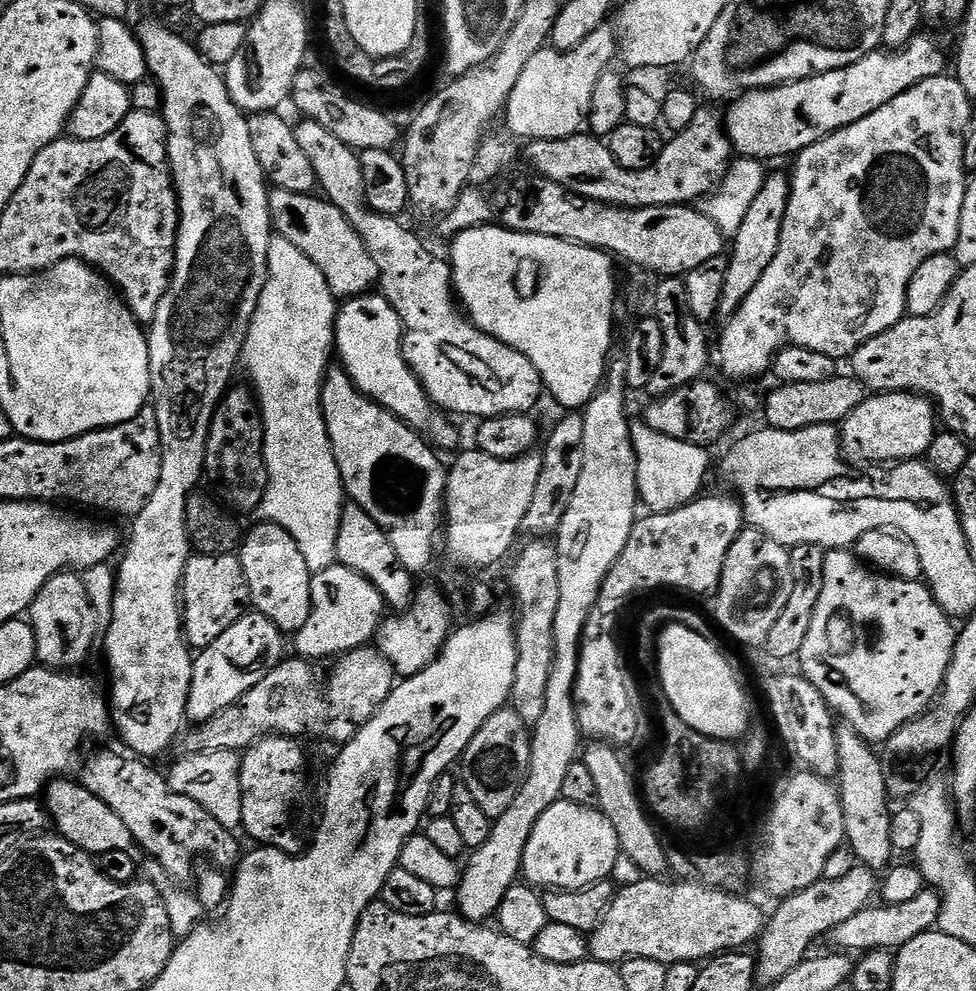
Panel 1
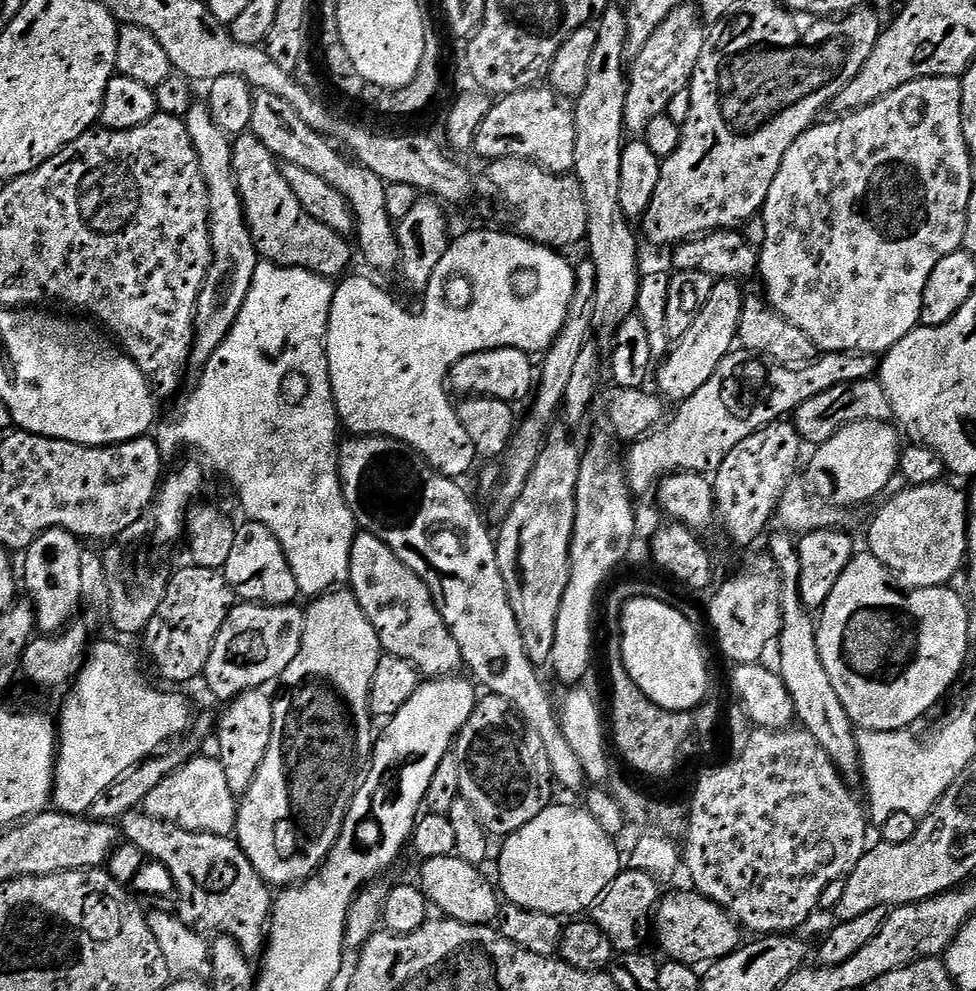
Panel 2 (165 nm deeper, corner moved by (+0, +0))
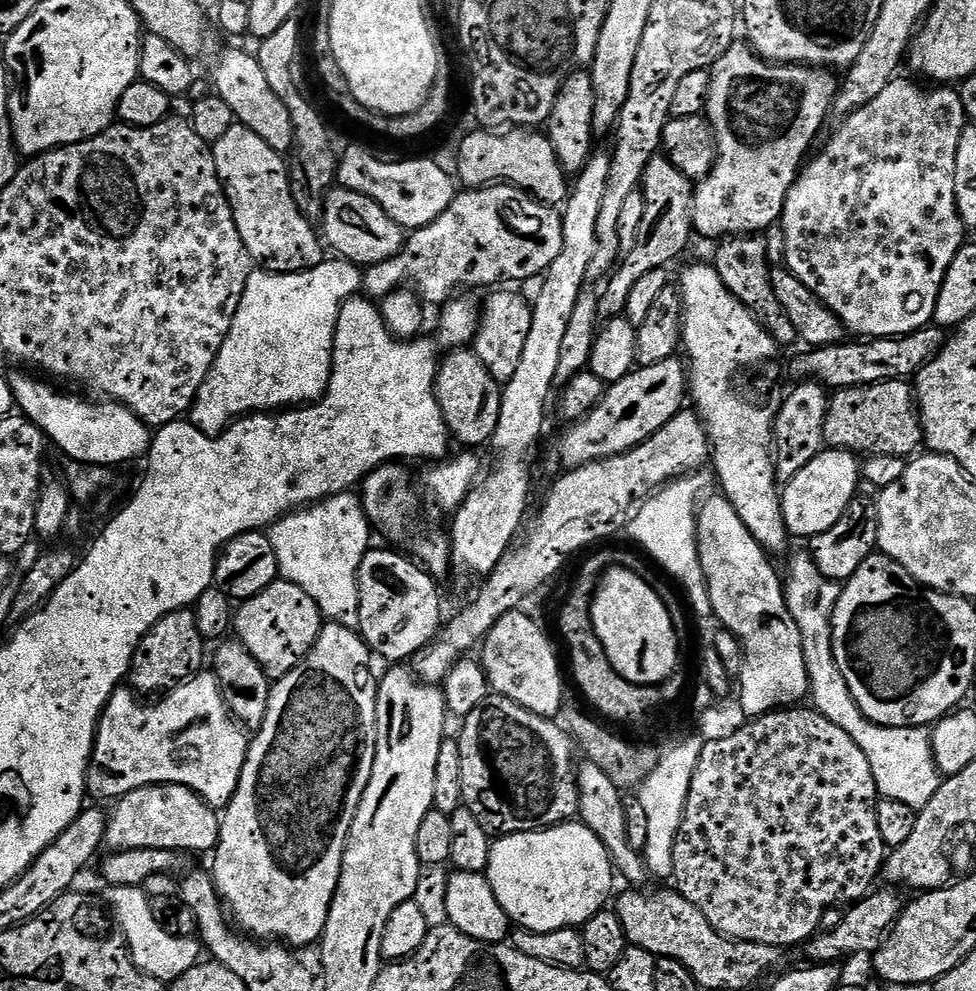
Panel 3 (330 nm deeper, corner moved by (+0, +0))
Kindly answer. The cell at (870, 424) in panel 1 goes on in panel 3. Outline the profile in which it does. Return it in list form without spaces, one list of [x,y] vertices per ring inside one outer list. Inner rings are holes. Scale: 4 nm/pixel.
[[[828,448],[820,452],[814,462],[802,466],[794,478],[783,485],[780,494],[782,518],[786,518],[789,537],[811,538],[830,530],[838,518],[852,505],[862,484],[862,464],[857,453],[842,448]],[[857,460],[857,461],[856,461]]]

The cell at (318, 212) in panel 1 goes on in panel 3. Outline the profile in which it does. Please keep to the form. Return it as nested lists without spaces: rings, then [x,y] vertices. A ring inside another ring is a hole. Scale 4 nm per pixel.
[[[239,122],[233,123],[232,128],[226,130],[226,134],[222,134],[216,144],[211,145],[211,149],[218,178],[224,181],[228,201],[232,204],[238,234],[253,265],[259,266],[265,272],[305,272],[308,268],[324,263],[326,248],[322,243],[321,233],[312,229],[315,228],[313,221],[305,218],[294,202],[290,168],[289,165],[284,165],[284,160],[280,157],[283,155],[277,149],[266,146],[266,142],[262,142],[262,138],[254,134],[254,130]]]

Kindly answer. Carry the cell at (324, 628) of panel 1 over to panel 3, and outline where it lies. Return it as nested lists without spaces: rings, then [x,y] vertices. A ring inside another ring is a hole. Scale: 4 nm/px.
[[[328,622],[321,628],[320,637],[316,639],[314,646],[300,664],[294,666],[294,670],[287,672],[281,680],[273,683],[270,702],[266,706],[266,718],[251,737],[236,793],[220,816],[220,842],[214,849],[214,855],[211,857],[213,858],[212,868],[210,867],[211,878],[216,883],[221,901],[226,905],[235,927],[249,937],[259,938],[264,942],[283,942],[293,949],[301,950],[300,948],[306,947],[307,944],[315,945],[324,935],[332,899],[338,890],[338,882],[342,874],[342,858],[346,850],[350,826],[354,822],[354,814],[358,814],[362,794],[366,794],[366,786],[374,770],[378,680],[377,677],[372,677],[372,672],[368,669],[372,660],[374,661],[374,653],[357,629]]]

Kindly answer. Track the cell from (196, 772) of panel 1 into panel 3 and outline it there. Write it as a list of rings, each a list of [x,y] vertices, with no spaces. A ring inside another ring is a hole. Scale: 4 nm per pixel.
[[[151,784],[145,788],[134,790],[130,794],[121,796],[115,801],[108,818],[108,829],[104,844],[112,852],[125,852],[126,850],[170,850],[181,854],[188,852],[211,853],[220,842],[220,816],[217,809],[204,801],[194,790],[181,784]]]

